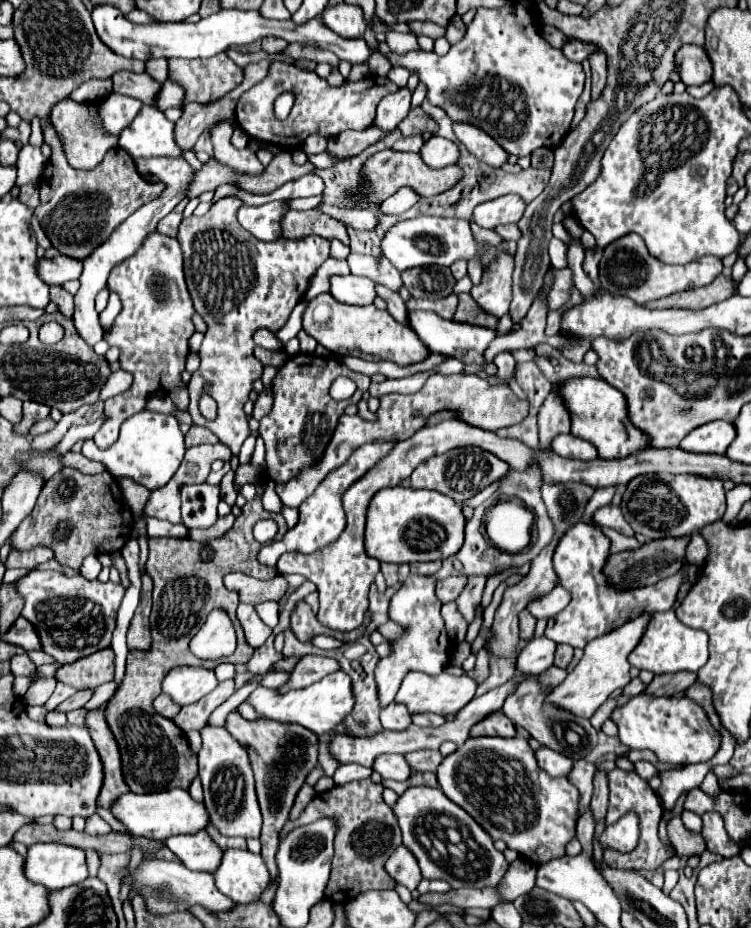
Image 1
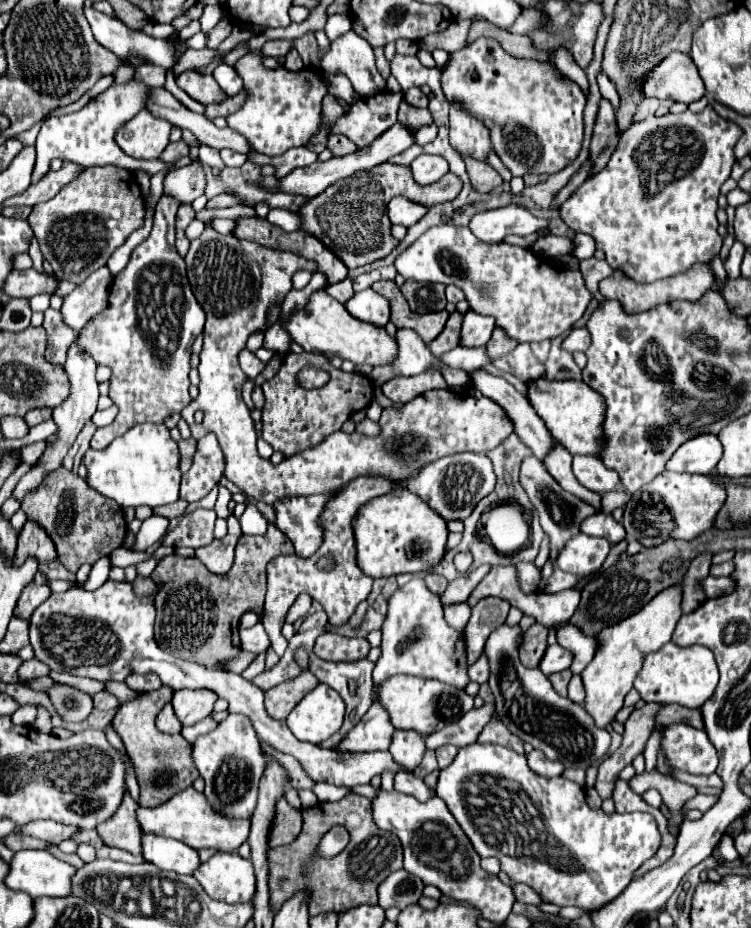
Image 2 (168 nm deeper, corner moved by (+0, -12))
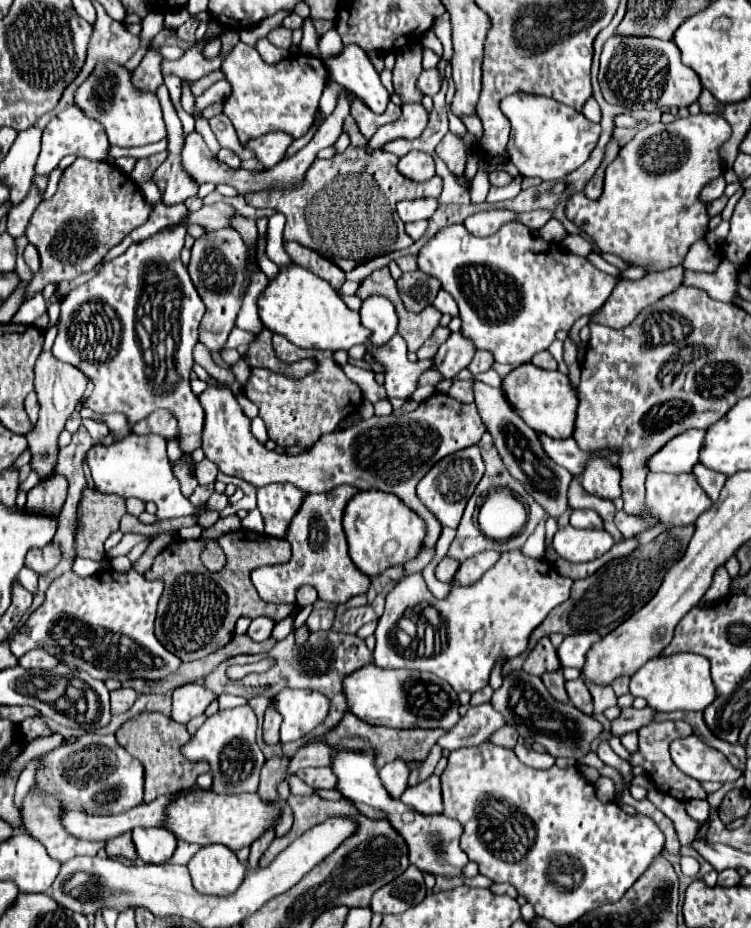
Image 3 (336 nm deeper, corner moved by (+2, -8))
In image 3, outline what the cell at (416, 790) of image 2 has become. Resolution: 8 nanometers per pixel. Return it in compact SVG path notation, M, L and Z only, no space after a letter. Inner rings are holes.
M432 774L430 780L424 780L422 784L406 788L400 800L422 814L442 812L444 808L442 808L442 796L440 796L440 778Z

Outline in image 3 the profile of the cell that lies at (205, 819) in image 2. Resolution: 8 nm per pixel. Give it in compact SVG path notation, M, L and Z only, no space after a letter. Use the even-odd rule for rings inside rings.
M200 788L188 790L186 794L176 796L166 806L164 826L176 834L180 840L196 842L200 846L208 844L224 844L234 852L242 846L250 846L262 832L276 824L280 816L280 804L264 804L258 794L240 794L240 796L220 796L214 792L206 792Z

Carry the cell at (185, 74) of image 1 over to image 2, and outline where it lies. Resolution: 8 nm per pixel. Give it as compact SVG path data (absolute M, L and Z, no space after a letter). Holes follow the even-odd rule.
M186 70L176 78L176 84L194 100L200 104L212 104L212 102L222 102L226 96L220 90L218 82L210 74L198 74L194 70Z

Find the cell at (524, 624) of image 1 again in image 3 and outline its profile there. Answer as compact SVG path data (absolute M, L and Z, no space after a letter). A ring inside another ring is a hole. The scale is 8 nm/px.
M546 636L528 654L528 658L524 660L522 668L526 672L530 672L530 674L536 674L536 676L542 676L544 672L554 672L554 670L560 668L560 662L558 662L558 656L556 656L556 648L552 646L552 642Z

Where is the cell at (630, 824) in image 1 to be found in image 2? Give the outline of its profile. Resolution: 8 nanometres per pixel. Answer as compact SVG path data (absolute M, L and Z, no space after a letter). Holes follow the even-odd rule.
M476 742L460 748L454 762L440 770L436 796L448 804L452 816L470 838L480 858L498 858L500 870L506 872L514 884L528 884L544 902L560 908L576 906L594 912L606 906L624 892L632 882L634 872L658 852L662 842L656 820L650 814L604 814L602 808L592 810L580 784L574 784L564 776L538 776L528 768L526 756L498 744Z

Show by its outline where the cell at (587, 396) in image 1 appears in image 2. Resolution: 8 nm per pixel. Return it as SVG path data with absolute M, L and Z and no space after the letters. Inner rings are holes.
M536 378L528 380L526 398L544 420L546 428L556 436L556 442L562 444L572 456L574 454L594 454L600 450L600 420L604 420L604 400L598 392L592 392L582 380L546 380Z

